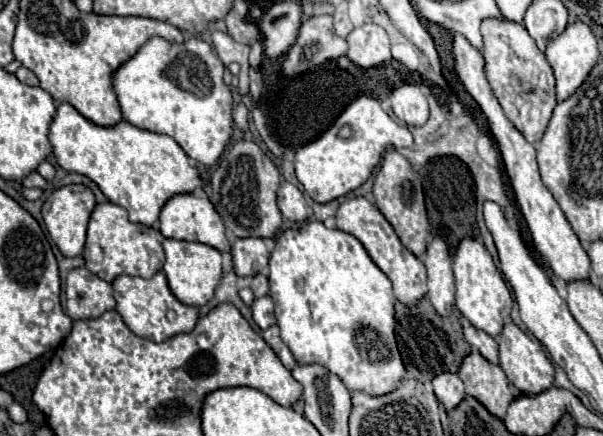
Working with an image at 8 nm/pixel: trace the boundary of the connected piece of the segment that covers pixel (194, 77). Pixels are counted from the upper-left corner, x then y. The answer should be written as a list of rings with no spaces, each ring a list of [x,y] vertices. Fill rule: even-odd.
[[[152,38],[136,52],[132,60],[128,60],[116,70],[114,90],[126,122],[142,130],[172,136],[192,160],[212,166],[222,156],[232,136],[234,100],[232,100],[230,88],[222,80],[222,74],[224,74],[224,64],[214,54],[212,46],[206,44],[204,40],[190,38],[182,44],[172,44],[172,42],[166,42],[164,38]]]

